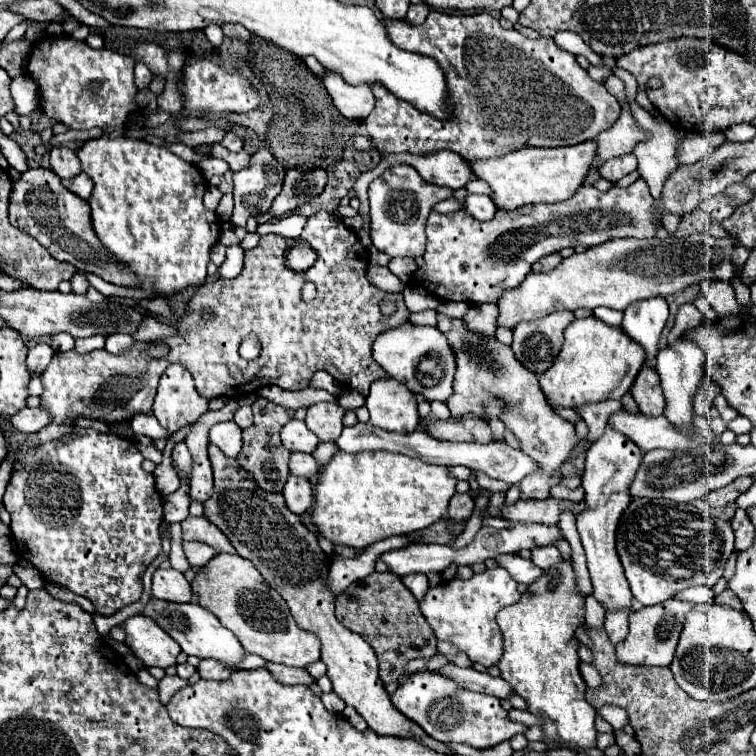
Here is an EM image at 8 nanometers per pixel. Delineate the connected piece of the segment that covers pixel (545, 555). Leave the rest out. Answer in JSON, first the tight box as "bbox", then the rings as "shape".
{"bbox":[531,545,561,571],"shape":[[[553,545],[553,547],[537,547],[537,549],[533,549],[531,553],[533,553],[533,555],[531,555],[531,561],[533,561],[537,567],[541,567],[543,571],[549,569],[551,565],[557,565],[557,563],[561,561],[561,553],[557,551],[555,545]]]}

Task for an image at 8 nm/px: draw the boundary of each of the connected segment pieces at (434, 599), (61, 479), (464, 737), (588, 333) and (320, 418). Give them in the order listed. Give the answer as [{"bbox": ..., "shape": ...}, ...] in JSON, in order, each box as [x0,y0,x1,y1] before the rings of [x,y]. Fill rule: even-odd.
[{"bbox":[421,567,521,667],"shape":[[[495,567],[473,575],[469,581],[451,579],[439,583],[437,587],[429,587],[421,601],[421,611],[437,639],[457,645],[473,663],[491,667],[497,665],[503,655],[503,637],[499,625],[495,623],[495,615],[499,609],[517,603],[519,597],[521,593],[517,591],[517,581],[505,569]]]},{"bbox":[3,427,163,615],"shape":[[[9,427],[9,433],[11,435],[5,437],[5,441],[7,441],[7,457],[15,457],[15,463],[13,463],[11,481],[7,483],[7,489],[5,489],[3,503],[5,503],[7,511],[11,513],[9,527],[11,527],[11,533],[13,533],[13,539],[15,539],[15,549],[19,553],[19,557],[33,563],[41,571],[45,581],[57,583],[57,585],[67,587],[69,591],[73,591],[73,593],[77,593],[81,597],[87,597],[95,605],[99,615],[115,615],[121,607],[139,601],[141,593],[143,593],[141,577],[143,577],[147,565],[161,553],[159,525],[163,521],[163,507],[161,507],[161,495],[155,489],[153,475],[143,471],[143,467],[141,467],[143,455],[135,447],[135,443],[131,443],[131,441],[127,441],[123,437],[117,437],[115,433],[101,433],[101,431],[95,431],[95,429],[79,429],[77,435],[67,443],[63,443],[63,441],[35,443],[37,433],[21,433],[15,427]]]},{"bbox":[391,671,527,749],"shape":[[[417,671],[407,675],[391,695],[391,701],[405,717],[415,721],[427,735],[441,743],[467,743],[485,749],[527,731],[527,725],[509,719],[509,713],[501,707],[497,697],[463,689],[453,679],[435,671]]]},{"bbox":[539,315,645,407],"shape":[[[591,315],[585,319],[575,319],[565,329],[563,349],[555,363],[543,375],[539,375],[539,383],[543,393],[555,405],[563,407],[597,403],[611,397],[621,399],[631,389],[643,365],[645,351],[641,351],[633,339],[625,339],[625,335],[621,335],[621,327],[611,327]]]},{"bbox":[305,403,345,441],"shape":[[[317,403],[307,409],[305,423],[321,441],[335,441],[343,431],[343,415],[345,415],[345,409],[339,407],[337,403]]]}]

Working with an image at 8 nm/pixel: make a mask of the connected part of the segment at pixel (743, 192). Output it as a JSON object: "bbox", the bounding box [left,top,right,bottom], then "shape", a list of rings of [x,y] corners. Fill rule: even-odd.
{"bbox":[701,183,753,223],"shape":[[[733,183],[733,185],[729,185],[723,193],[705,199],[705,201],[701,203],[701,209],[703,209],[705,213],[709,213],[715,221],[721,223],[721,221],[727,219],[741,203],[747,203],[751,197],[753,197],[753,191],[751,191],[747,185],[743,185],[743,183]]]}

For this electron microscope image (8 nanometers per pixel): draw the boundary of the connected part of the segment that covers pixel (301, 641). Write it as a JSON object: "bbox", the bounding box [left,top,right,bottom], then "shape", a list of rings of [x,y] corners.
{"bbox":[191,553,319,667],"shape":[[[229,553],[215,555],[207,565],[195,571],[191,591],[201,607],[209,609],[221,621],[221,625],[235,633],[247,653],[255,653],[267,661],[285,663],[291,667],[307,667],[309,663],[319,661],[319,639],[313,633],[297,627],[287,603],[263,581],[261,573],[249,559]]]}

